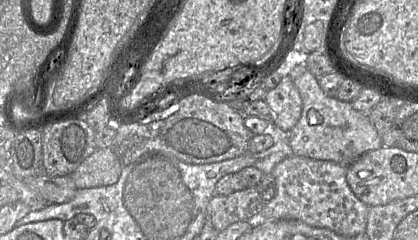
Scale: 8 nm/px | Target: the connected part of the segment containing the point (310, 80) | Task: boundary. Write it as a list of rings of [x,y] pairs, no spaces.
[[[310,71],[294,79],[302,99],[302,113],[297,124],[287,134],[287,141],[296,156],[333,161],[348,167],[364,153],[382,146],[381,138],[368,113],[353,108],[351,102],[324,93],[318,78]]]

